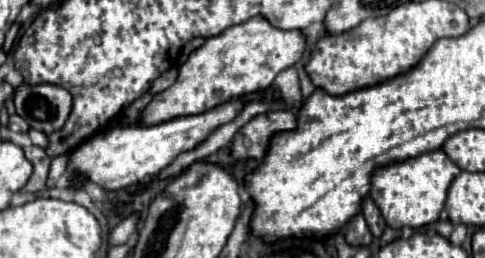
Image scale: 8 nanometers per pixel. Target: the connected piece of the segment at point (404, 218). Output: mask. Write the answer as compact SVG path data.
M434 150L434 152L420 154L416 158L408 158L402 162L376 168L372 174L370 196L380 208L382 218L386 220L388 226L396 230L402 226L420 228L440 218L440 212L446 202L448 186L458 174L460 168L444 154L444 150Z

